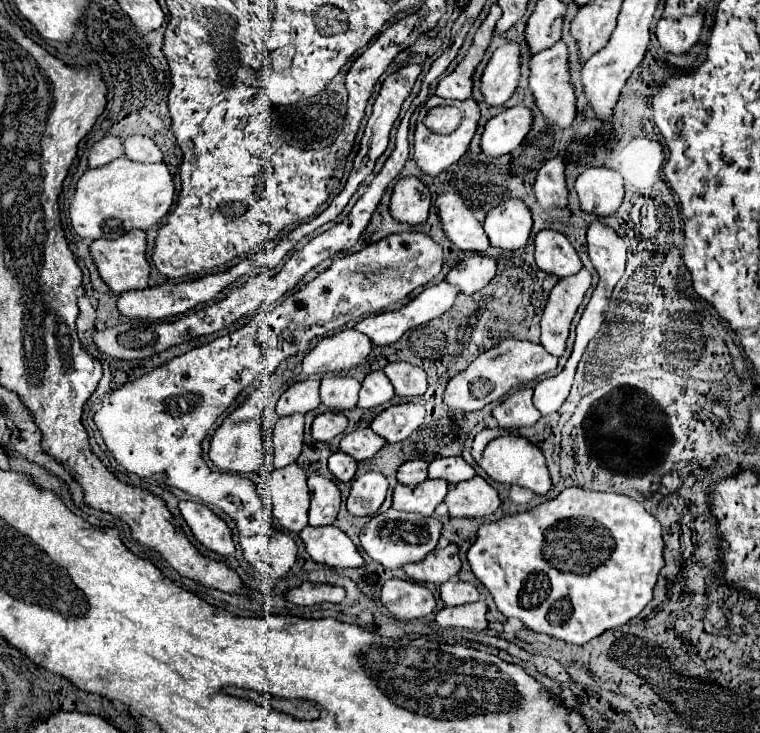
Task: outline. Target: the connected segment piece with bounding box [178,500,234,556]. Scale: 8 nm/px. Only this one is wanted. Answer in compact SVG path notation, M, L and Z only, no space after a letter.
M184 500L178 504L178 508L180 508L182 518L190 526L194 538L202 546L206 546L208 550L220 556L234 554L234 542L232 542L230 528L210 508L206 508L200 502L184 502Z

